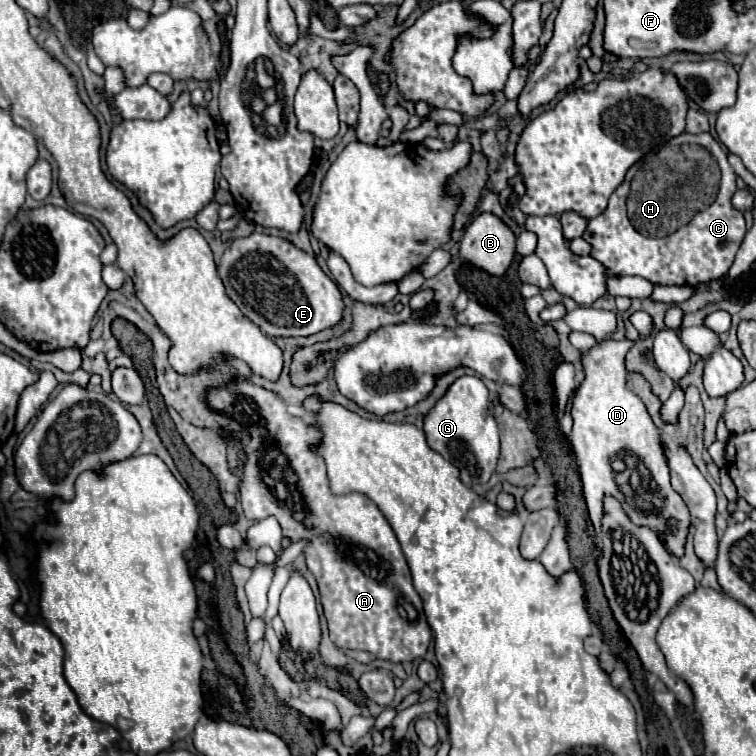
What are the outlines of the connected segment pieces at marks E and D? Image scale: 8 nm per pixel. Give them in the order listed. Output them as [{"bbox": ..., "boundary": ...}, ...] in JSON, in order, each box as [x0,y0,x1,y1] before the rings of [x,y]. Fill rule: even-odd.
[{"bbox":[218,233,344,337],"boundary":[[[254,233],[250,237],[234,239],[220,259],[218,273],[220,279],[224,281],[230,299],[234,299],[240,311],[252,323],[256,323],[268,337],[310,337],[340,323],[344,315],[344,301],[338,285],[320,269],[314,257],[296,249],[286,239],[270,237],[264,233]]]},{"bbox":[570,339,690,559],"boundary":[[[606,339],[584,353],[586,379],[576,389],[576,399],[572,405],[574,427],[570,433],[570,443],[580,467],[584,497],[594,529],[602,533],[602,499],[604,495],[610,495],[622,503],[628,515],[632,515],[632,523],[648,525],[660,537],[668,535],[668,553],[676,559],[682,559],[690,527],[690,511],[682,495],[670,485],[670,467],[662,433],[652,423],[640,397],[626,389],[624,355],[632,345],[630,339]],[[626,449],[630,449],[630,453]],[[638,515],[642,515],[640,521],[636,519]],[[666,519],[674,519],[676,527],[670,529]]]}]

